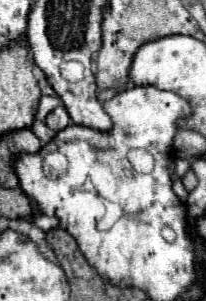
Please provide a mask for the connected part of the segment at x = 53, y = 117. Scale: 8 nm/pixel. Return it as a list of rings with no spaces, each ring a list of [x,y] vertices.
[[[57,106],[55,110],[51,110],[51,112],[47,114],[45,122],[47,122],[47,126],[49,126],[51,130],[57,132],[57,130],[65,128],[65,126],[71,122],[71,118],[69,118],[69,114],[67,114],[67,110],[65,110],[63,106]]]

